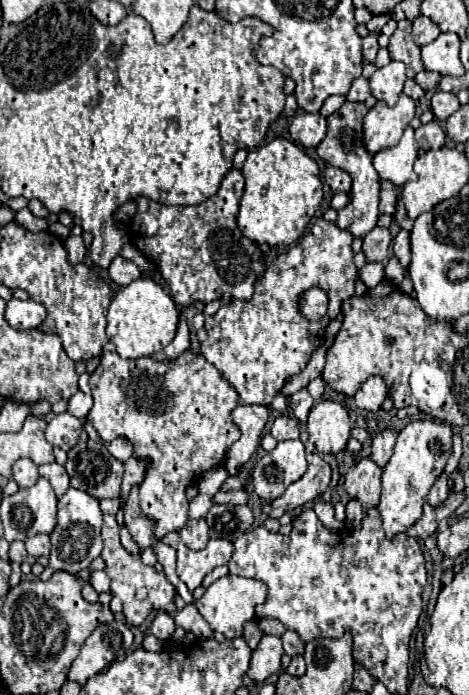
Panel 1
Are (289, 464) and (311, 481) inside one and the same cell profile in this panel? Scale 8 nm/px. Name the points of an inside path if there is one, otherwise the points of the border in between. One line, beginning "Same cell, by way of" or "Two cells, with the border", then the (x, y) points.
Two cells, with the border (271, 503), (276, 498), (279, 498), (292, 482), (296, 482), (296, 480), (299, 480), (304, 475), (308, 467), (306, 452)

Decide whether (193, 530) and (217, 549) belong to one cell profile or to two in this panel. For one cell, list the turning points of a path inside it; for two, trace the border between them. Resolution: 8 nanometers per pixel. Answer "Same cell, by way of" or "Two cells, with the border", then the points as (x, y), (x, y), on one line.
Two cells, with the border (179, 531), (179, 535), (182, 539), (182, 542), (188, 548), (190, 548), (190, 550), (203, 550), (208, 545), (208, 542), (211, 539)

